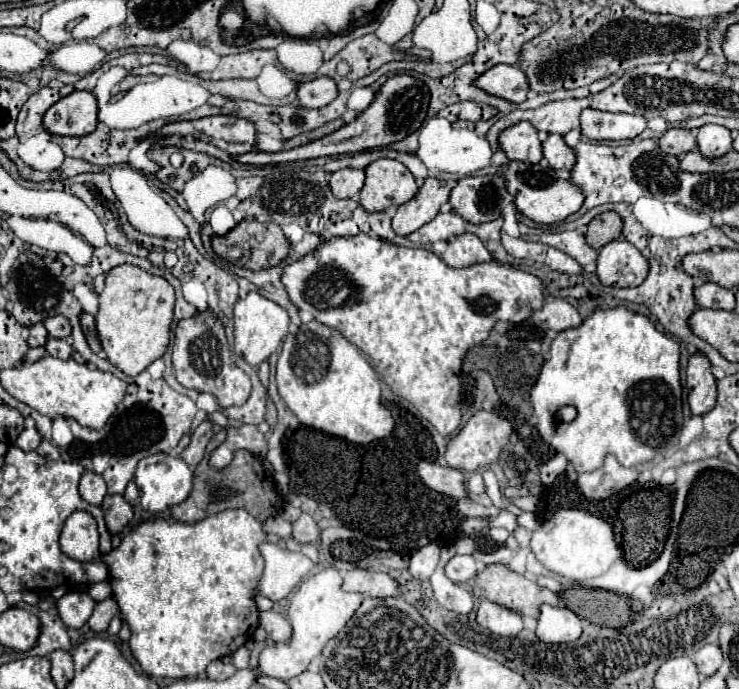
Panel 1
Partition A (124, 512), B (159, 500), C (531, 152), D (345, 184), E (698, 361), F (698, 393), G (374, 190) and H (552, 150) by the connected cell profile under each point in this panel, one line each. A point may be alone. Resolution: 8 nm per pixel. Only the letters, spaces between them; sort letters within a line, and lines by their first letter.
A
B
C
D
E F
G
H

